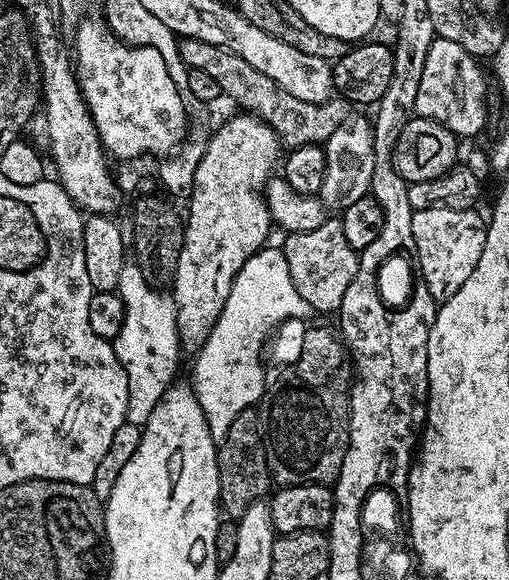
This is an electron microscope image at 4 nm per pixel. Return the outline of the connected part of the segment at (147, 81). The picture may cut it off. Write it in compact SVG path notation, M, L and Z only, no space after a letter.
M98 16L85 17L72 36L72 62L76 67L78 88L82 91L82 99L86 102L90 121L94 124L94 131L98 133L103 151L112 156L115 154L118 158L138 158L141 154L169 155L177 151L187 141L187 99L183 91L178 90L173 83L160 52L156 48L130 46L122 42Z

